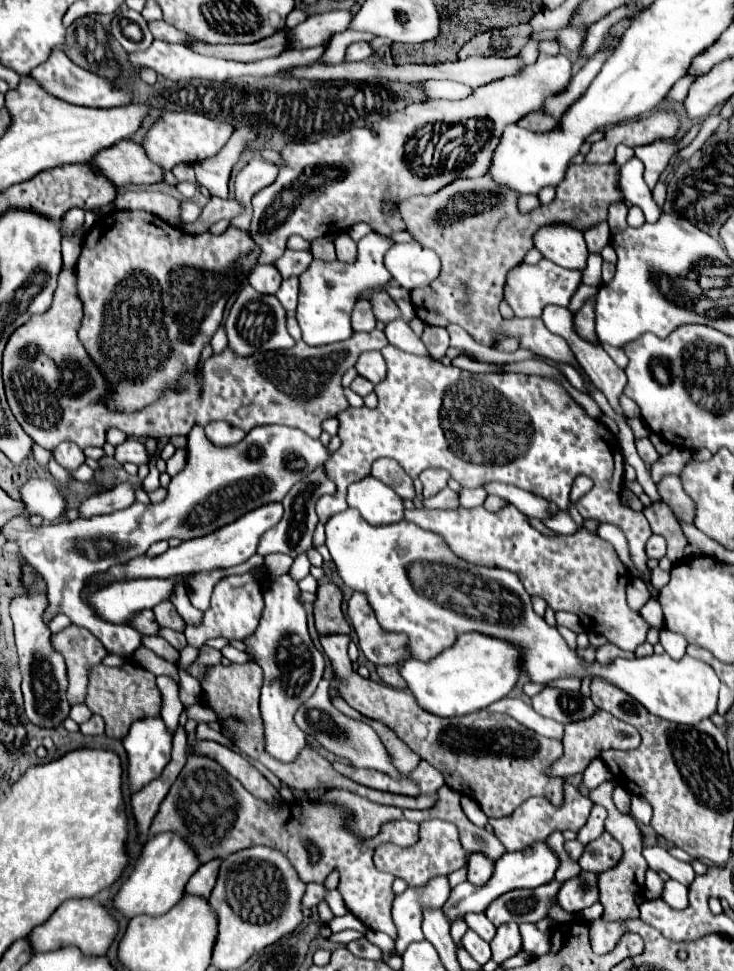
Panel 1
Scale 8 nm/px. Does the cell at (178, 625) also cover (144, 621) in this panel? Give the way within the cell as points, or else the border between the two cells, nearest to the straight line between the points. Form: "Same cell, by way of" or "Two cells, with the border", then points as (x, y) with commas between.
Two cells, with the border (152, 609), (155, 616), (155, 621), (158, 623), (158, 626), (160, 628)

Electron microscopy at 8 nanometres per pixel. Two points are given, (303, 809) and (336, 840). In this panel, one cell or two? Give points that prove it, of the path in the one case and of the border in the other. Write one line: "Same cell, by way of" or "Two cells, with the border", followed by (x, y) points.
Same cell, by way of (324, 819)

